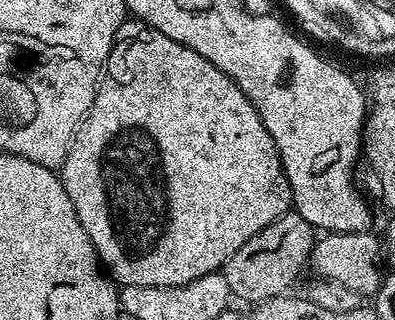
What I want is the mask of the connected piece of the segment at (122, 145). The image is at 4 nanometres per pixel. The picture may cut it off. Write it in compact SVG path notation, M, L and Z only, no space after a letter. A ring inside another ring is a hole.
M124 19L117 30L115 44L105 65L105 75L95 94L95 104L87 111L79 129L75 131L75 139L71 141L71 149L61 169L61 179L65 186L65 194L69 194L69 202L73 202L73 210L77 210L77 218L81 226L85 226L85 234L89 234L89 242L93 242L99 262L109 273L112 281L129 286L185 286L197 278L205 278L205 274L218 272L253 234L265 230L277 218L292 211L291 187L289 178L285 178L285 170L281 166L281 158L277 154L277 146L265 130L265 122L253 110L249 98L241 94L241 90L213 62L201 58L197 50L189 50L189 46L179 44L173 38L165 38L161 30L150 28L141 20Z

